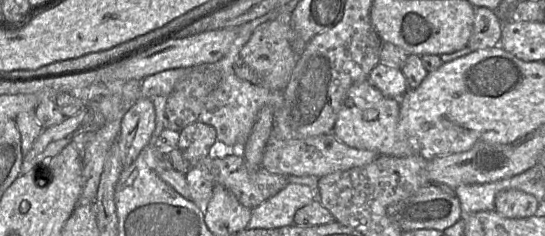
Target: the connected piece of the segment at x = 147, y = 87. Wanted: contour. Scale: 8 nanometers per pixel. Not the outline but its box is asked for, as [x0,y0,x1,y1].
[141,68,188,138]

